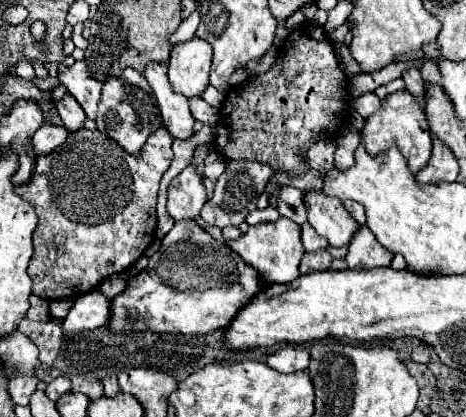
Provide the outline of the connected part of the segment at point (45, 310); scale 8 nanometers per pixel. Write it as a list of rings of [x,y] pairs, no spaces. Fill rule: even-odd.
[[[31,294],[31,308],[27,312],[27,318],[29,320],[35,320],[35,322],[45,322],[49,320],[49,306],[47,306],[47,300]]]

